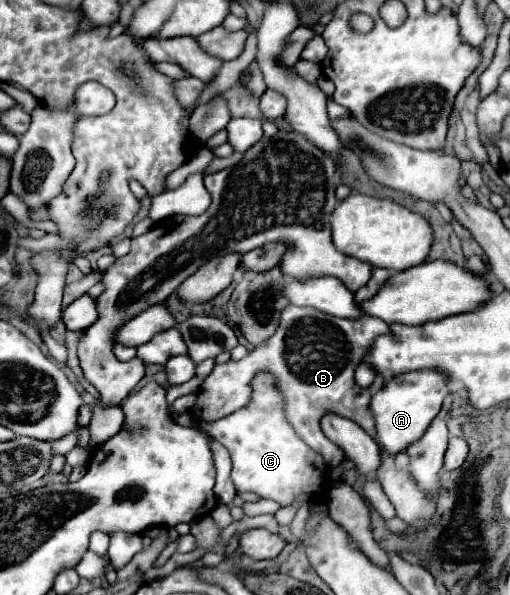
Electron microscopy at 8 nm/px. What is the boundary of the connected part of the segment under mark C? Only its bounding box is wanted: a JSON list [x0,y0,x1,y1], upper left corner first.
[200,374,326,538]

